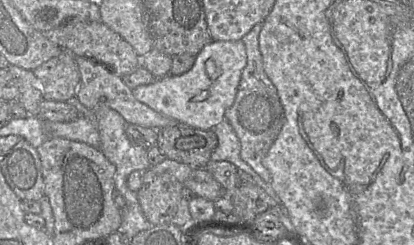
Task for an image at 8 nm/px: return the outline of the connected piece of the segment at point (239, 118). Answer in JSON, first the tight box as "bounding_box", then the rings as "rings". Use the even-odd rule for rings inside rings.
{"bounding_box":[224,23,284,183],"rings":[[[258,23],[241,39],[245,45],[247,63],[244,67],[233,104],[226,109],[224,118],[233,128],[240,142],[240,157],[266,183],[271,182],[269,171],[263,166],[263,158],[278,136],[284,121],[284,110],[276,87],[264,71],[259,50],[259,34],[263,23]]]}

